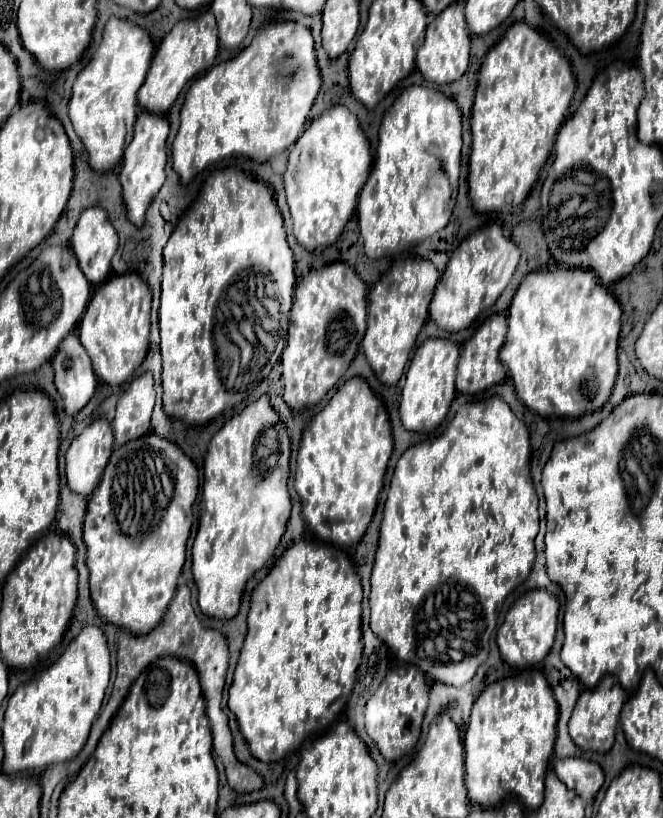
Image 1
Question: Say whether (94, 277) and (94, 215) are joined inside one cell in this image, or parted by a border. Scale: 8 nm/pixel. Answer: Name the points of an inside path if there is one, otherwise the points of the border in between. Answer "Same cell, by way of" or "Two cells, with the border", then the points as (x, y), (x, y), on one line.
Same cell, by way of (87, 271), (84, 253)

